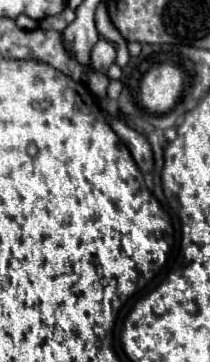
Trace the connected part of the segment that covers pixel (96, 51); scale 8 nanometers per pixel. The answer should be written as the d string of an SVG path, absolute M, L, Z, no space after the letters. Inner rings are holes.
M100 39L92 49L92 67L98 71L108 71L108 67L116 61L116 49L110 41Z

